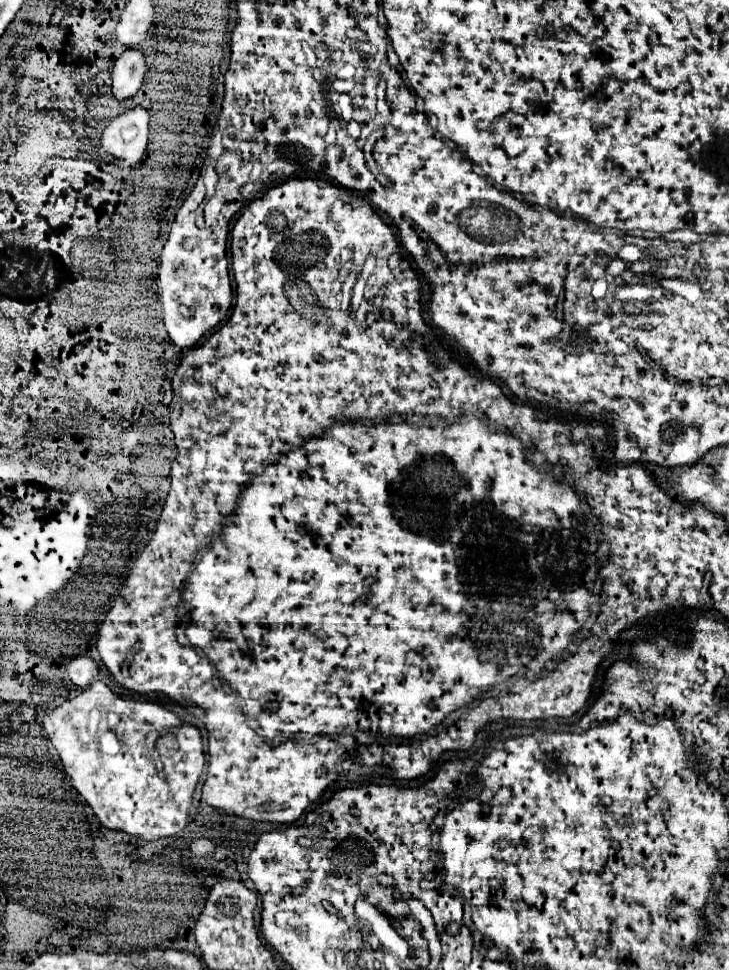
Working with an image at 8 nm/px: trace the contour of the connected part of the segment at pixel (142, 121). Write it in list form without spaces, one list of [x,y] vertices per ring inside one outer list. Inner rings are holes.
[[[128,107],[114,117],[102,131],[100,145],[106,153],[122,161],[122,165],[138,163],[148,145],[150,113],[144,107]]]

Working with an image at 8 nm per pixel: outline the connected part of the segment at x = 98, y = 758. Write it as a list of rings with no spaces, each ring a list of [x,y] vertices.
[[[94,681],[76,697],[58,705],[44,717],[42,725],[60,753],[62,767],[72,787],[94,807],[94,815],[104,827],[156,841],[176,835],[188,825],[188,807],[192,805],[192,795],[204,769],[204,747],[198,727],[184,723],[158,701],[126,699],[102,681]]]

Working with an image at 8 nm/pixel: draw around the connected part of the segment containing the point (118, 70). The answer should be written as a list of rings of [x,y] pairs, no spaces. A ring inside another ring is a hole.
[[[126,49],[116,59],[112,69],[112,95],[118,101],[134,97],[142,85],[146,71],[148,67],[144,61],[144,53],[140,49]]]

